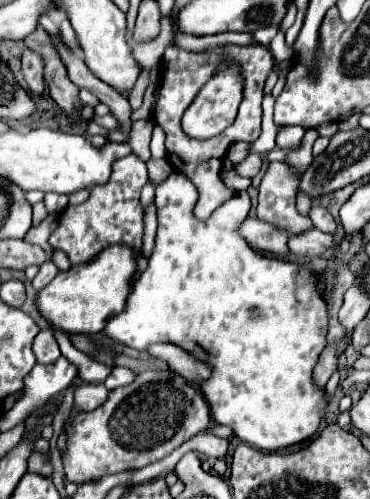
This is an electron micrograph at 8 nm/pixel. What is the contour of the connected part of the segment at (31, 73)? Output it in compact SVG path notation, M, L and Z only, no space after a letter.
M31 49L23 51L23 75L33 95L41 95L45 89L43 81L43 57Z

